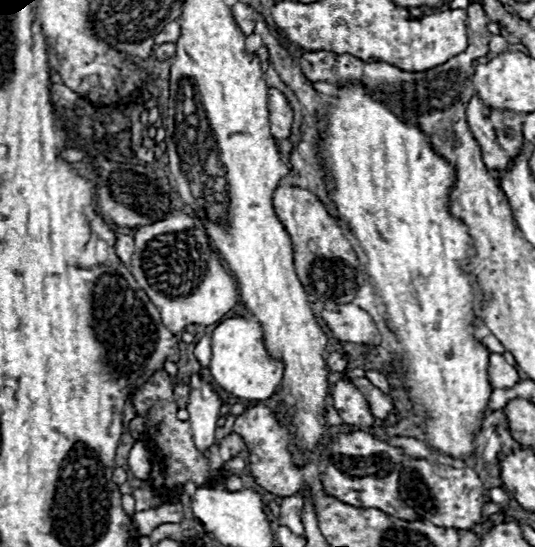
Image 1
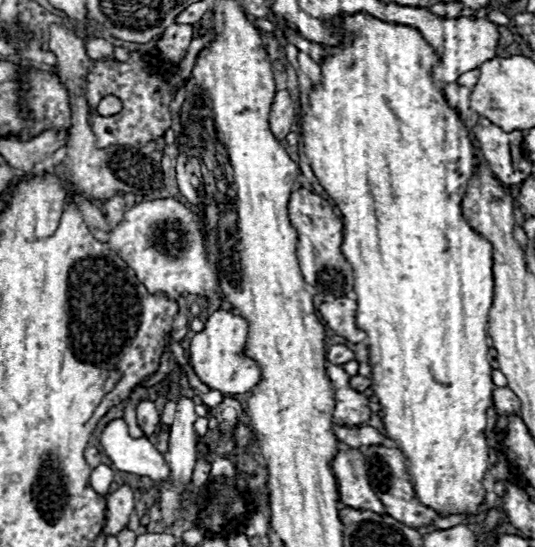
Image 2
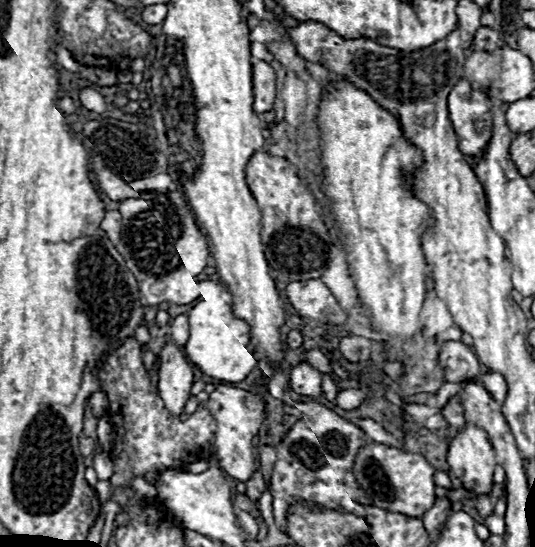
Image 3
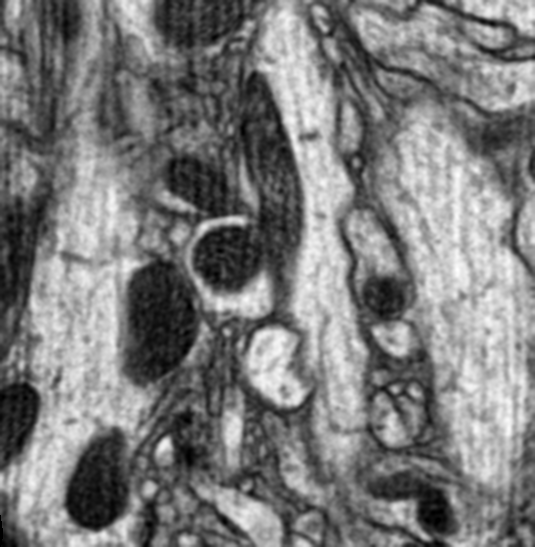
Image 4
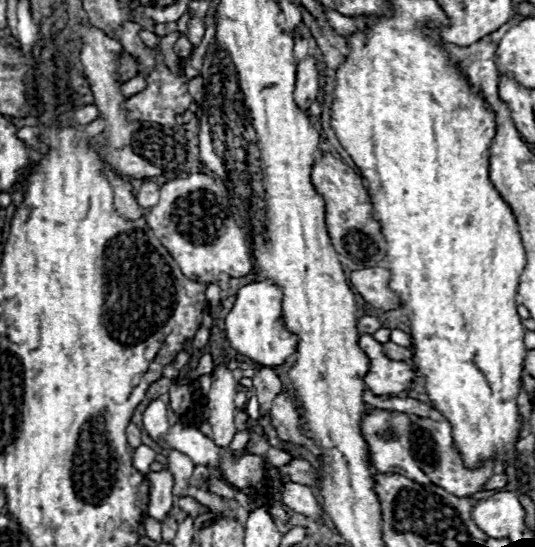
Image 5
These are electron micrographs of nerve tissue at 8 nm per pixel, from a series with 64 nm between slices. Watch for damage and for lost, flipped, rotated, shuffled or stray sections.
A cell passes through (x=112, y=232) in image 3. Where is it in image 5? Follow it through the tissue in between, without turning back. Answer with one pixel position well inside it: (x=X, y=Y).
(x=148, y=194)

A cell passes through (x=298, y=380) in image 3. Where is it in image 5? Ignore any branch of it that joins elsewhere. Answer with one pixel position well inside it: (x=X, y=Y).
(x=386, y=376)

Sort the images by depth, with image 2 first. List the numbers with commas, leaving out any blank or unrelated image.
2, 5, 4, 1, 3

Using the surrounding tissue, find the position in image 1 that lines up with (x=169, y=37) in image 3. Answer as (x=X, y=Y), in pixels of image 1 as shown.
(x=182, y=75)

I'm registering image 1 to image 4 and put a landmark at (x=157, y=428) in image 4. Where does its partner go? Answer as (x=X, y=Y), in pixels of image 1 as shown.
(x=127, y=440)

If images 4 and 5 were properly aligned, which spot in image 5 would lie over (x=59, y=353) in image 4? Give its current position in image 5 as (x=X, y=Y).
(x=38, y=311)

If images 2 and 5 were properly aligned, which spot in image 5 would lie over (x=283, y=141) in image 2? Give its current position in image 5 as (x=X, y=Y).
(x=308, y=114)

